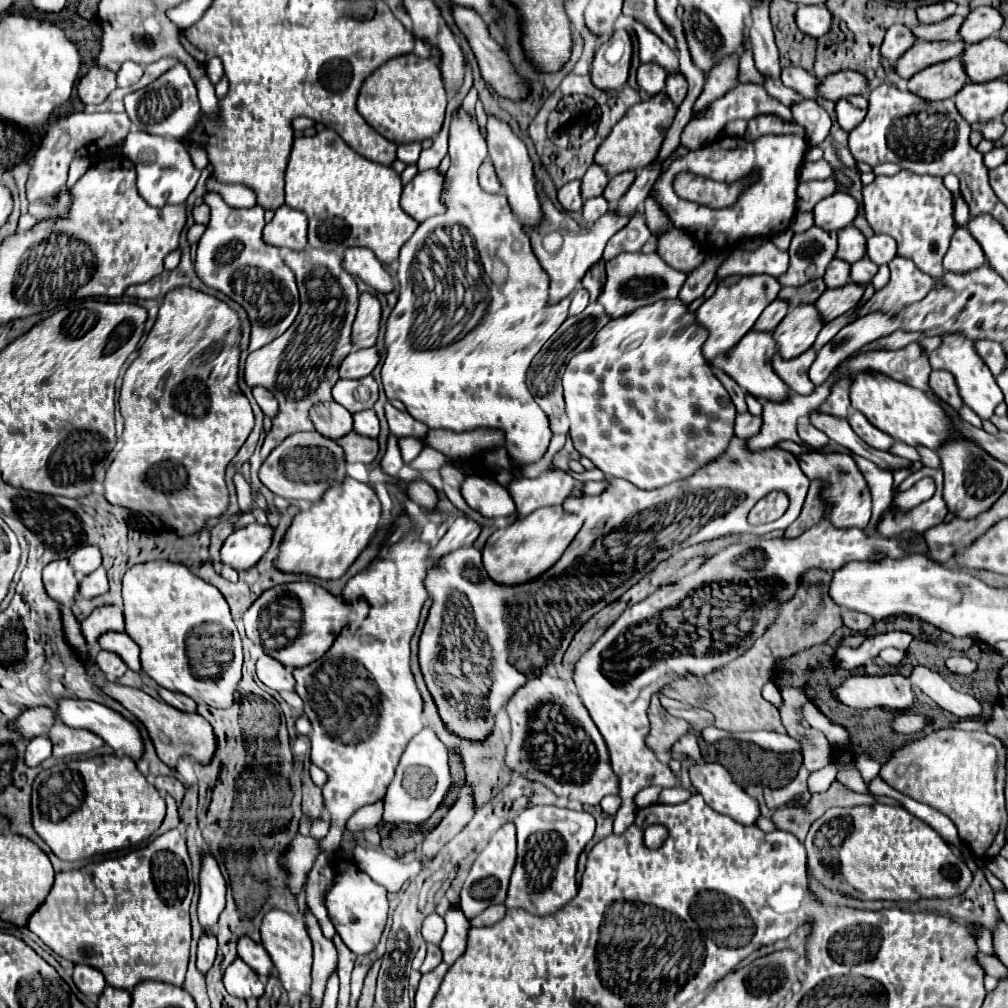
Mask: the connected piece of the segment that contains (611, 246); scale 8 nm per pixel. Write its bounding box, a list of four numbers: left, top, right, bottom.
[604,212,650,260]

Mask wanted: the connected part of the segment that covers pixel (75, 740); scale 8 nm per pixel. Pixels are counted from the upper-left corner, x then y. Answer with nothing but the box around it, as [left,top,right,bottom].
[48,722,104,758]

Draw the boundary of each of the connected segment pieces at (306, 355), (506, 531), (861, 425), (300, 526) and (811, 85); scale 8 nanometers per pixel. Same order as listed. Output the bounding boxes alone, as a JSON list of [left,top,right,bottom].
[[244,248,358,458],[482,506,584,586],[848,412,894,450],[274,478,380,580],[782,66,822,100]]

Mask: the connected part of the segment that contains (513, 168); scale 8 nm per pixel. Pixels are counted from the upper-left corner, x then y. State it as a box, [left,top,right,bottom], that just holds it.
[486,116,542,226]

